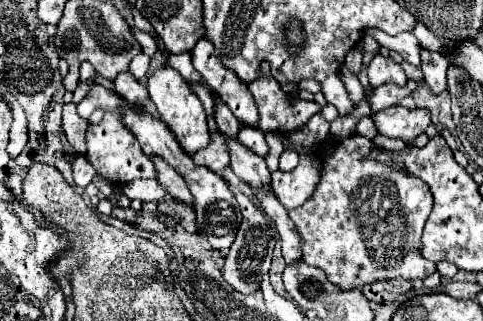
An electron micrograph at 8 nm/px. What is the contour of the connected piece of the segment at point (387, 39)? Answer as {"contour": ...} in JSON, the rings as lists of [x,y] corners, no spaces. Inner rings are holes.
{"contour":[[[371,30],[373,38],[391,52],[399,52],[403,60],[419,66],[419,42],[411,32],[401,32],[397,36],[389,36],[381,30]]]}

